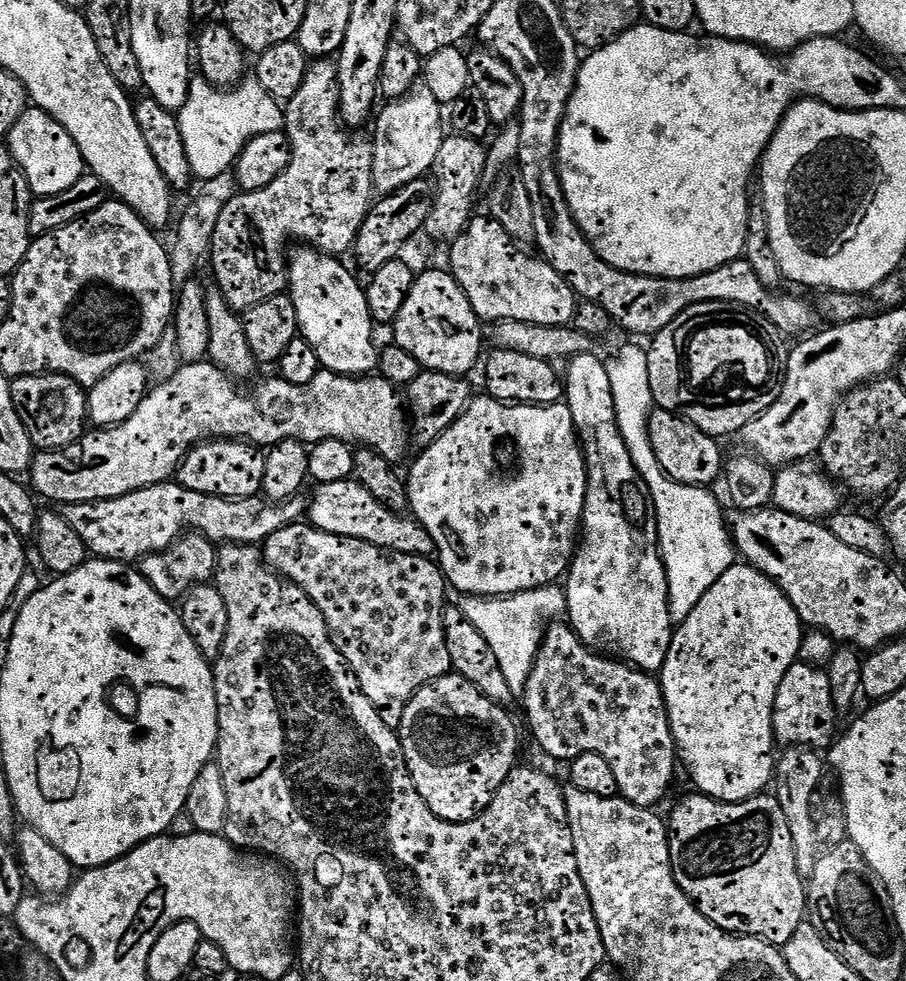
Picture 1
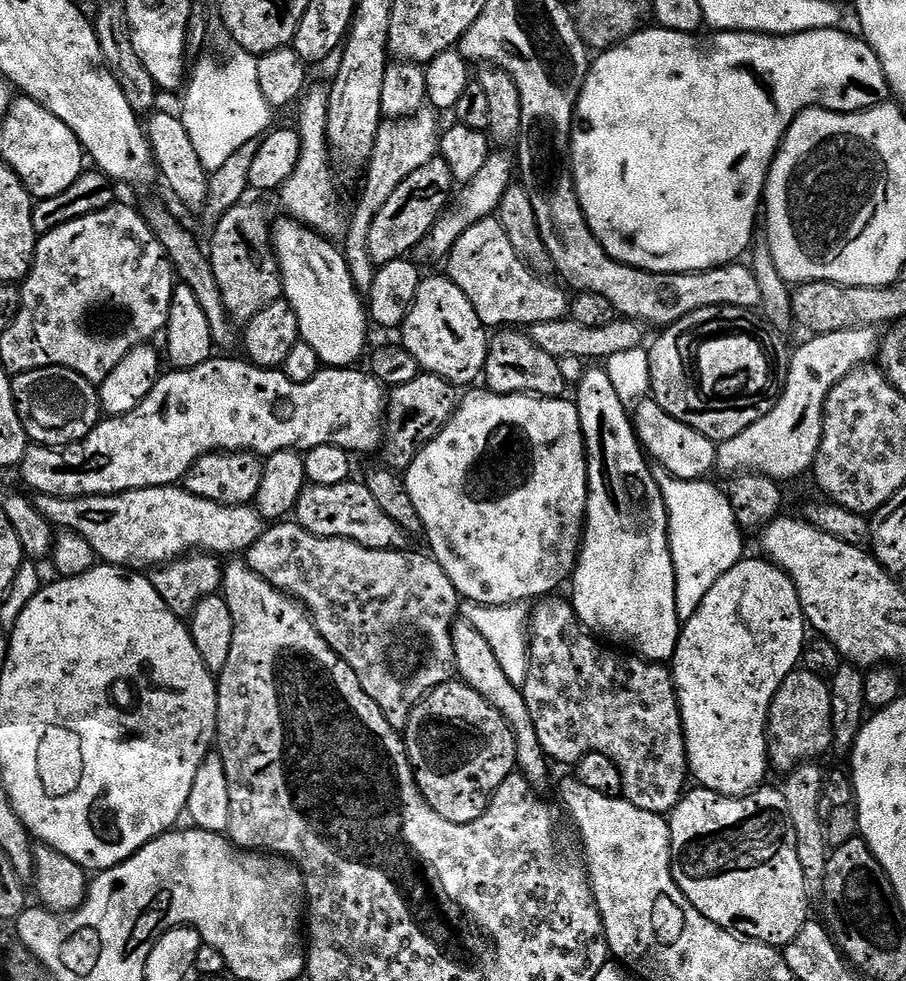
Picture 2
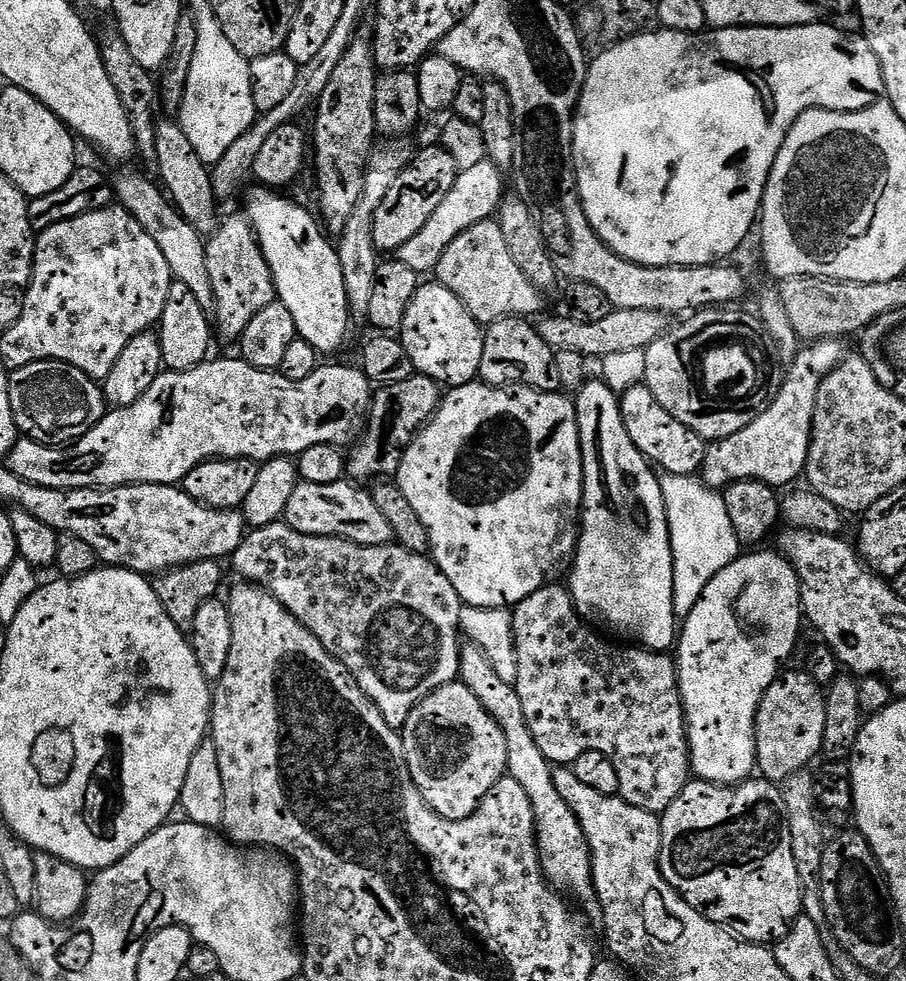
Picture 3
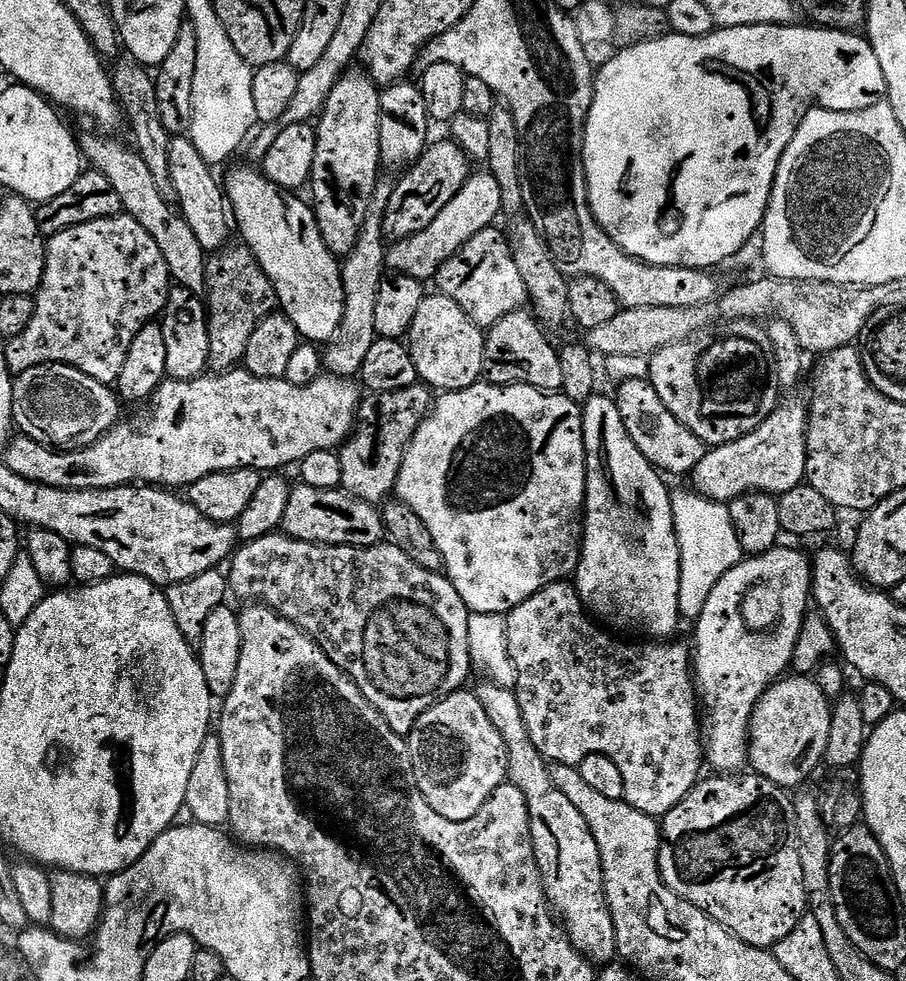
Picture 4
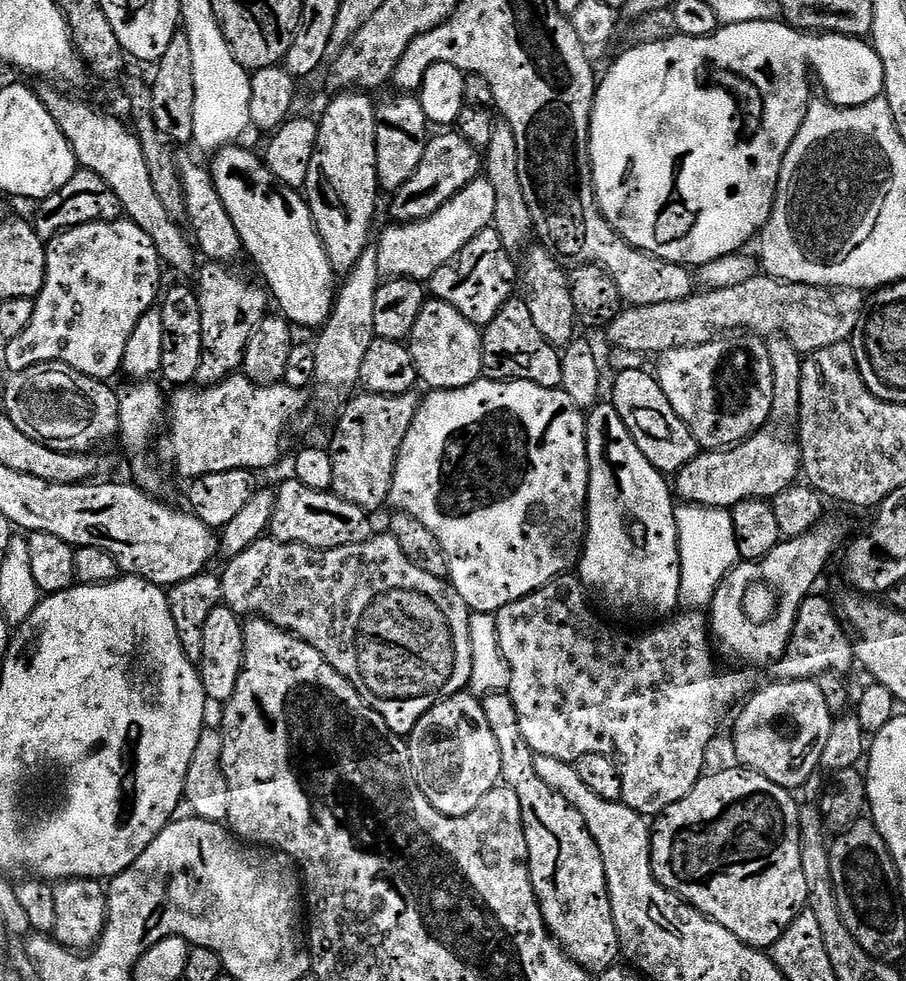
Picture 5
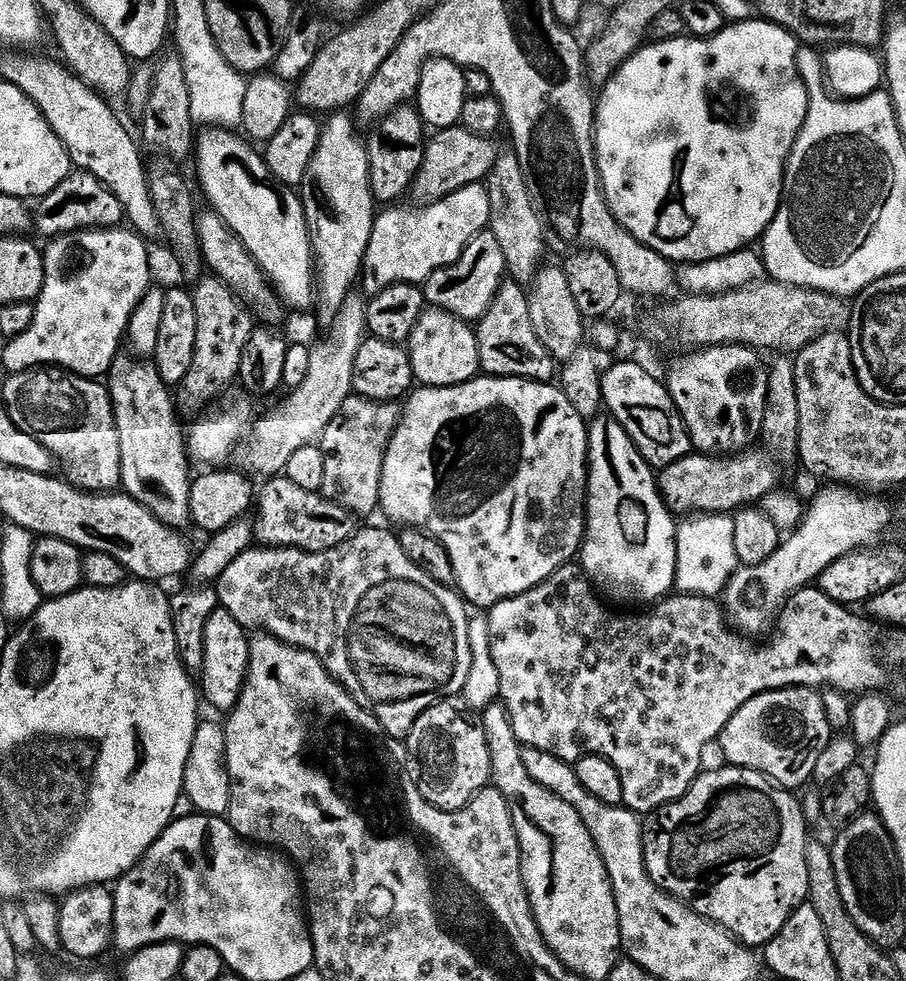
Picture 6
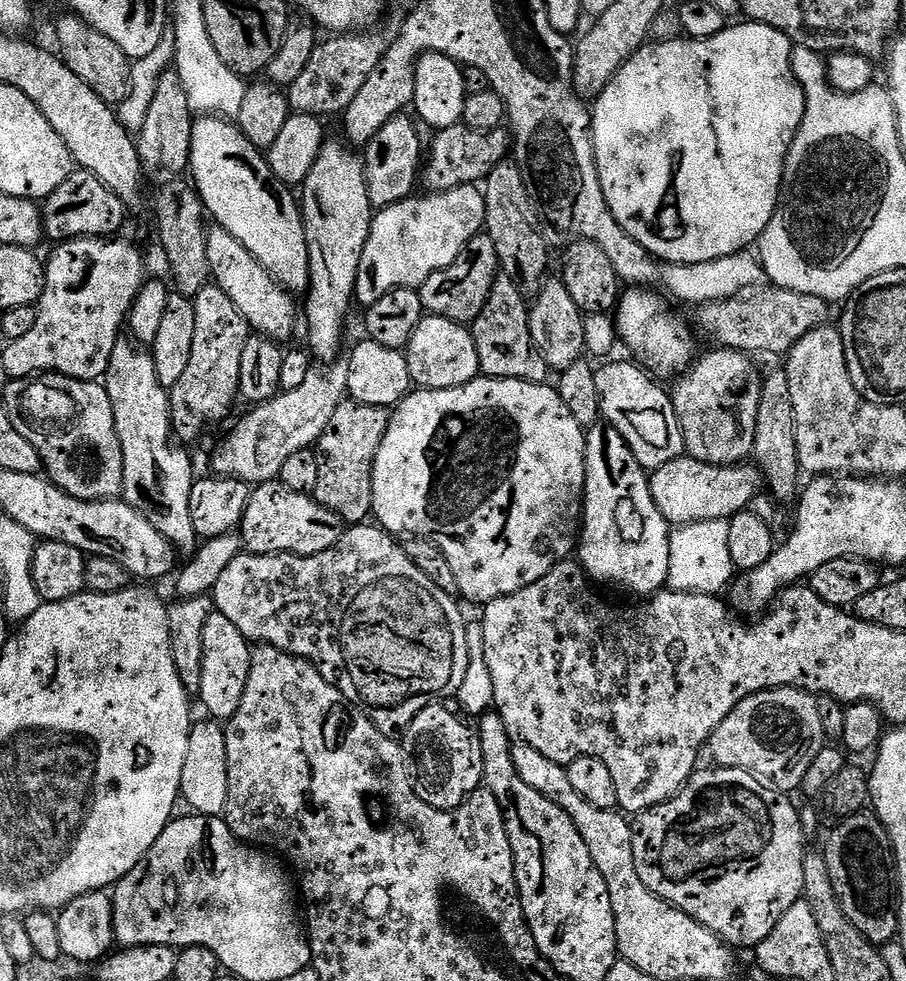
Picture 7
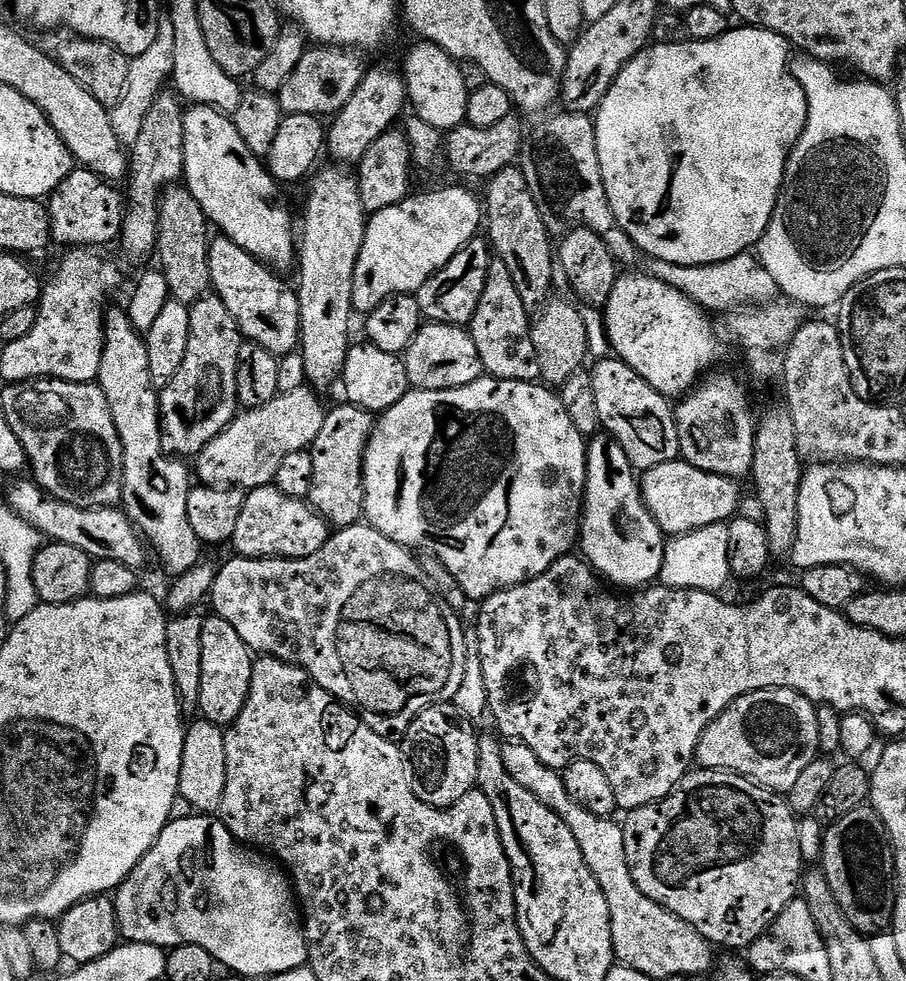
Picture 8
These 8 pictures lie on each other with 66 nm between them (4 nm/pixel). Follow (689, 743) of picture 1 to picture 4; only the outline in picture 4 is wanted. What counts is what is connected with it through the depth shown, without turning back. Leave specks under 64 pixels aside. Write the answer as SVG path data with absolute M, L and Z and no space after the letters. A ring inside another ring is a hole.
M777 546L764 552L761 556L748 556L741 559L739 564L735 564L720 581L710 590L710 598L706 598L706 606L702 606L702 612L694 621L696 628L696 649L693 647L690 652L690 668L694 673L694 680L700 683L698 692L704 695L704 704L708 707L708 740L706 736L706 764L720 774L736 774L741 771L740 767L748 764L748 723L752 717L752 711L756 708L756 703L762 698L762 694L771 688L777 680L781 679L789 671L792 655L796 652L796 643L800 637L800 630L804 626L806 611L804 607L810 604L810 592L794 592L794 588L810 586L812 582L812 571L810 560L803 556L796 548L783 548ZM756 566L772 566L772 568L786 568L786 580L788 580L788 634L772 634L772 636L754 636L754 634L744 634L740 628L740 620L736 616L736 608L740 602L740 596L748 582L756 578Z

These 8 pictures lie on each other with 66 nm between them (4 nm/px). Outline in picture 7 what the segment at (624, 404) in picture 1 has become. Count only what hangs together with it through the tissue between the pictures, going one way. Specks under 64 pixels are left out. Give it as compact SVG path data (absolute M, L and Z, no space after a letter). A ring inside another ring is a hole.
M707 520L685 524L672 532L670 542L670 570L667 587L678 592L702 592L716 596L734 580L730 558L730 526L727 520Z

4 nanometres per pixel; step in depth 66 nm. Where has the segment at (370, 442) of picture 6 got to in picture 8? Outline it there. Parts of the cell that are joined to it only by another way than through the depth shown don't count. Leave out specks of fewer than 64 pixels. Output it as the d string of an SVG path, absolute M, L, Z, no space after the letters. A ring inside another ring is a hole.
M347 402L341 404L341 408L325 415L322 430L318 430L318 438L312 443L314 478L307 499L312 509L336 530L361 523L364 516L364 450L374 427L373 413Z

